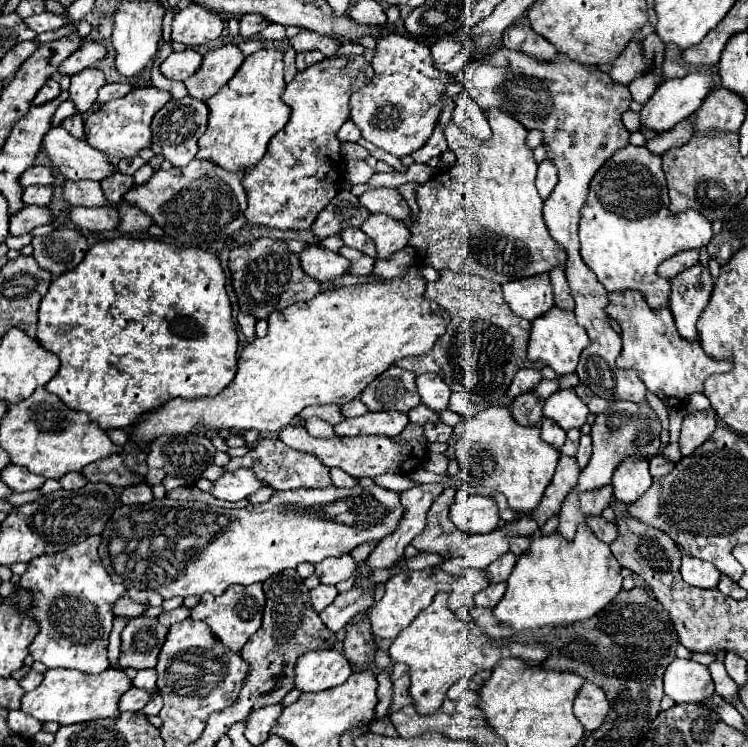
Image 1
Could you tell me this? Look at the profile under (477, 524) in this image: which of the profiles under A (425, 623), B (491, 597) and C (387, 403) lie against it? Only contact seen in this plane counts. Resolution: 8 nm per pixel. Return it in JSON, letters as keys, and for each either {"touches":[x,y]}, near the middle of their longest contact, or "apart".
{"A":"apart","B":"apart","C":"apart"}

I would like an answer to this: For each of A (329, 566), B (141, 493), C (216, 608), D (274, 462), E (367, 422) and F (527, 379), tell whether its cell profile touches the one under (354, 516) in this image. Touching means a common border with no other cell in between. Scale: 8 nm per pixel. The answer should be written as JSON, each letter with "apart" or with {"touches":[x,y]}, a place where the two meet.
{"A":{"touches":[333,557]},"B":{"touches":[136,504]},"C":{"touches":[229,586]},"D":{"touches":[304,487]},"E":"apart","F":"apart"}

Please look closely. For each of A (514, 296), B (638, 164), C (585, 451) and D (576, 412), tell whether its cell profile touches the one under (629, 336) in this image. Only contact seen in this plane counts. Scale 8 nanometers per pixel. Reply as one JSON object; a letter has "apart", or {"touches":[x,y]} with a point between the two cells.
{"A":"apart","B":{"touches":[643,297]},"C":"apart","D":"apart"}

